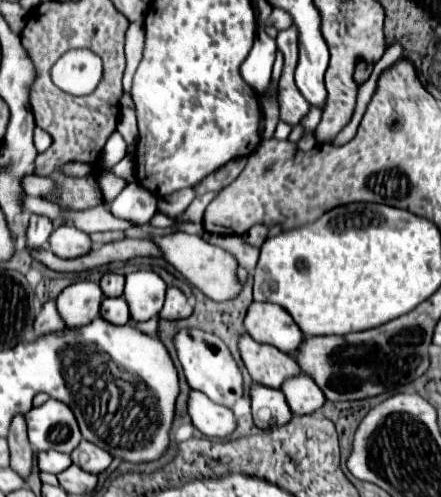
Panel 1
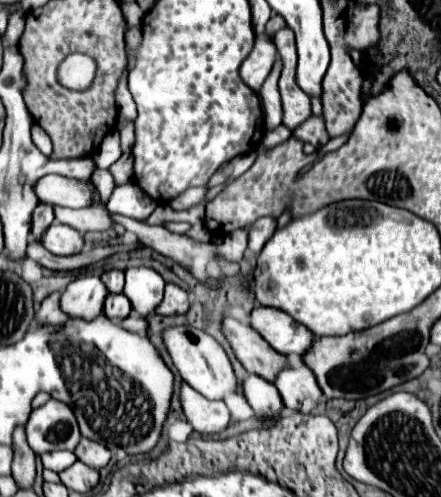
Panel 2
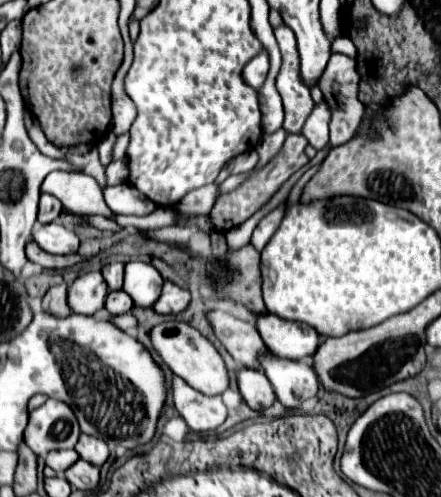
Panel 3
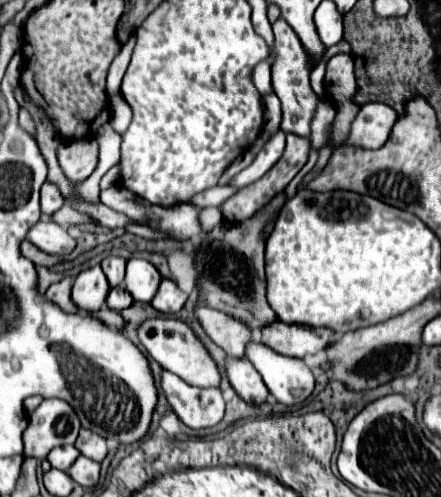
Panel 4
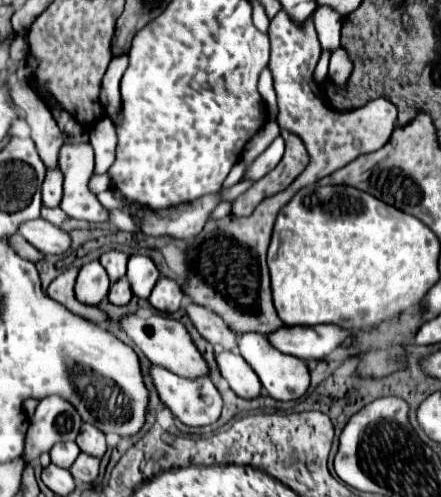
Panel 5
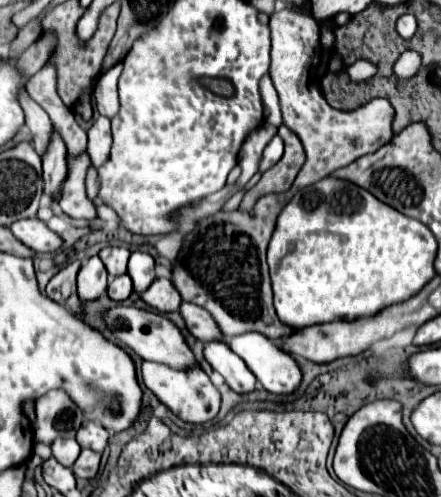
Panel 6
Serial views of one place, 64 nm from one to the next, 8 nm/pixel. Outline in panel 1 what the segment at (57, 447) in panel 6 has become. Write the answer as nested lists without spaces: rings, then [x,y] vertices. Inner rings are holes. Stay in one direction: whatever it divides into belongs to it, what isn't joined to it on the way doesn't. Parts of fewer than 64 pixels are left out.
[[[48,450],[48,452],[40,452],[38,454],[38,466],[40,466],[42,472],[60,474],[70,464],[72,464],[70,454],[62,454],[62,452],[56,452],[56,450]]]

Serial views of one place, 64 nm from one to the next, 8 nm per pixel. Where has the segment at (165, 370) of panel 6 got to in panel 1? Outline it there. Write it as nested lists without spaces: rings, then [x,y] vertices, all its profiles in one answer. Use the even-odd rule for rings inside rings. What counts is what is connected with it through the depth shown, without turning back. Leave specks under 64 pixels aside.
[[[196,390],[188,392],[188,414],[192,424],[204,436],[228,436],[236,428],[232,410],[212,402],[208,396]]]

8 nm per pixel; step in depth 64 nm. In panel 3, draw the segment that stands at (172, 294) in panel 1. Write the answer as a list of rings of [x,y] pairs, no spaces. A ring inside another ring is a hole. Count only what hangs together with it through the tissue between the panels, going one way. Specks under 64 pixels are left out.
[[[164,282],[162,294],[152,308],[158,314],[178,314],[188,306],[188,302],[190,302],[190,292],[188,290],[182,290],[180,286],[176,286],[172,282]]]

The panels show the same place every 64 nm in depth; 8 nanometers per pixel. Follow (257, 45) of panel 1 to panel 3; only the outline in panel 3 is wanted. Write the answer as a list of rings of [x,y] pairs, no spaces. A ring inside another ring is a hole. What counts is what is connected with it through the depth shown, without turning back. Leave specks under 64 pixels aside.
[[[262,50],[254,60],[250,60],[250,64],[246,64],[244,76],[248,76],[248,82],[252,88],[260,90],[264,86],[266,76],[268,76],[268,54],[266,54],[266,50]]]

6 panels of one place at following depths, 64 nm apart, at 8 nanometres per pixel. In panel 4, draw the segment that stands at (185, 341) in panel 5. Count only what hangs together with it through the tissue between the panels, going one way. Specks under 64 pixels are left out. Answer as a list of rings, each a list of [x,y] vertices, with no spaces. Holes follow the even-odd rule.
[[[148,318],[138,326],[138,340],[164,370],[174,372],[176,376],[184,378],[188,384],[202,388],[220,384],[220,372],[214,360],[184,322],[174,318]]]

